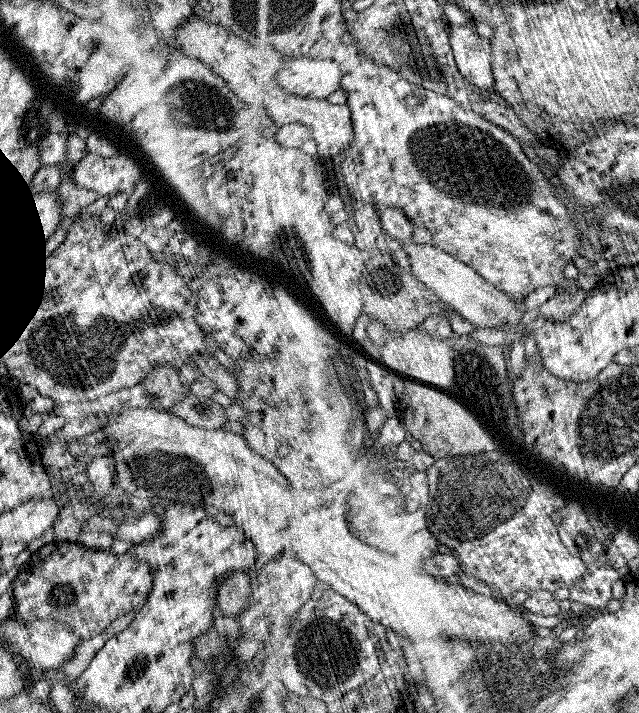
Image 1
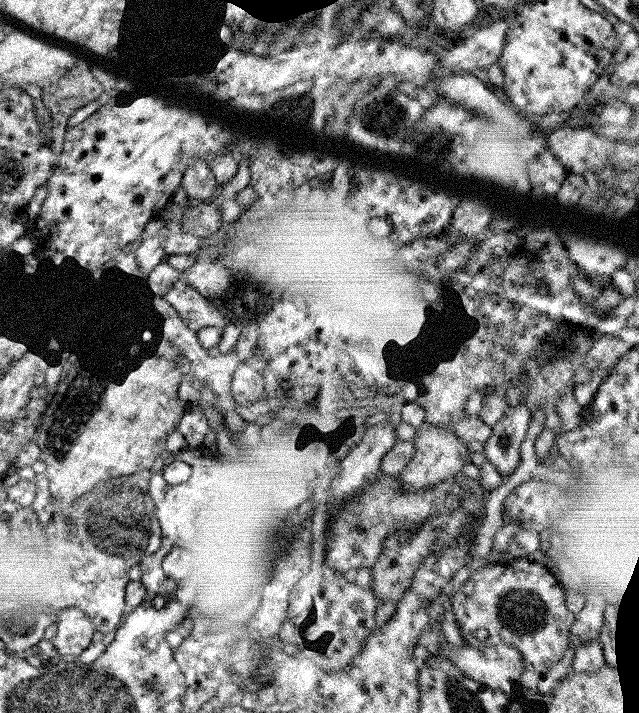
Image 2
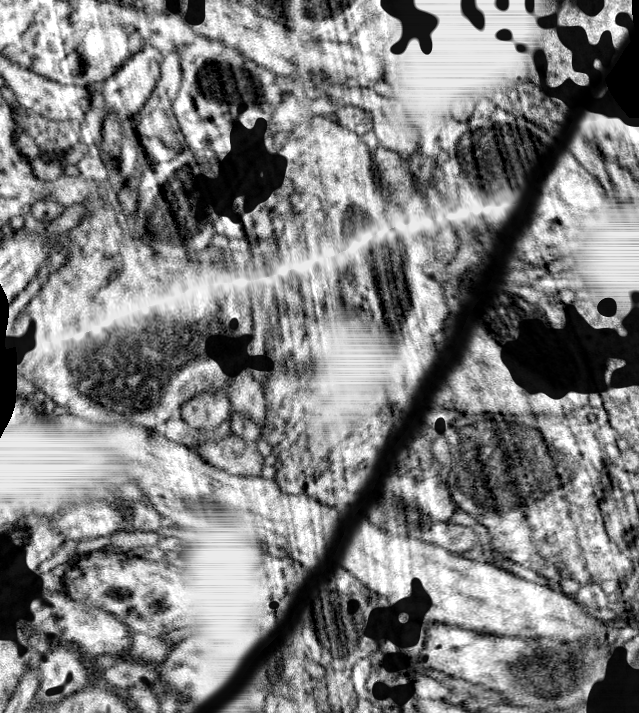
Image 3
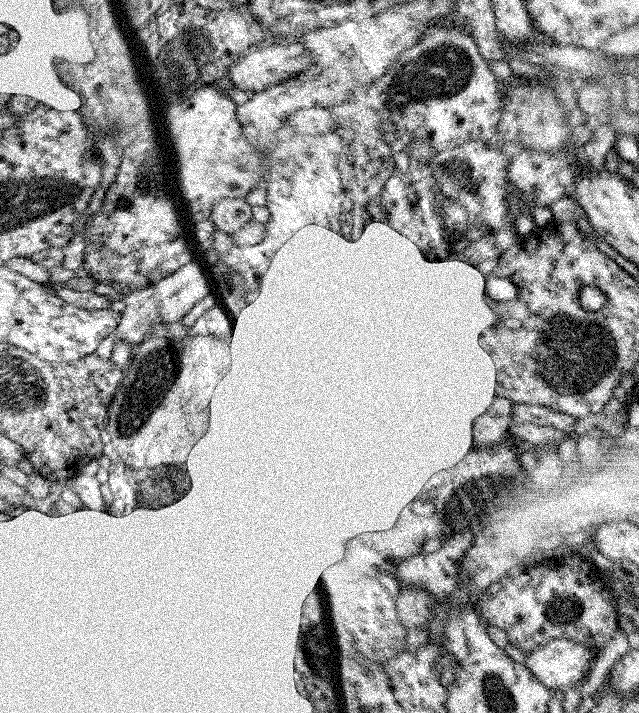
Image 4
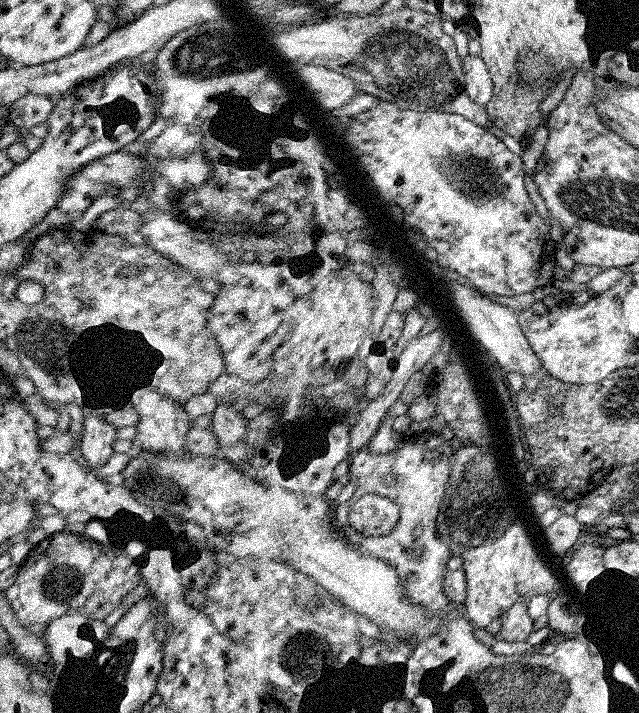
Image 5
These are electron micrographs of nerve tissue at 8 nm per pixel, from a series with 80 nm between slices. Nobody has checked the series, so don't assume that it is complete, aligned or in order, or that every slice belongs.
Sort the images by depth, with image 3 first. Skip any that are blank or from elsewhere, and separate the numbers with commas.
3, 1, 4, 5, 2

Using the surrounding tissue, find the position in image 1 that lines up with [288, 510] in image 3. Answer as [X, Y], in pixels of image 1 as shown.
[247, 470]

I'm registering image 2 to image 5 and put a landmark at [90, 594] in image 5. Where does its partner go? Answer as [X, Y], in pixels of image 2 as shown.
[494, 620]

